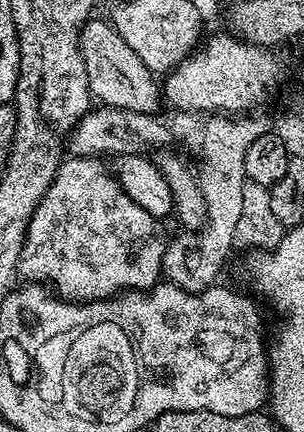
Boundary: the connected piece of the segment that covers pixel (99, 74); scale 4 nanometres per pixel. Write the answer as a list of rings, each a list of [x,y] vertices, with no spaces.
[[[91,17],[82,24],[82,31],[78,35],[78,44],[82,50],[84,57],[84,65],[88,69],[88,81],[91,88],[98,89],[102,87],[102,91],[107,95],[107,100],[117,101],[122,105],[136,105],[136,109],[142,114],[154,115],[158,110],[158,99],[160,103],[160,83],[156,80],[155,72],[148,69],[148,65],[144,65],[144,61],[140,61],[140,57],[136,57],[136,53],[128,46],[128,41],[124,41],[124,37],[120,37],[120,33],[115,29],[113,22],[97,17]]]

